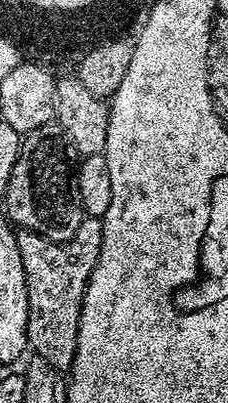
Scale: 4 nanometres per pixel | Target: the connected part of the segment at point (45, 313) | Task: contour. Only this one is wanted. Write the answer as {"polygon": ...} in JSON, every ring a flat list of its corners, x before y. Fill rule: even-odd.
{"polygon":[[85,215,84,221,78,226,78,234,62,244,33,232,20,230,16,234,18,254,22,254,28,291,28,348,46,362,50,362,50,366,54,366,62,374,71,369,74,350,78,350,78,322,82,318,82,298,86,294,88,279,102,250,103,225,101,217]]}

